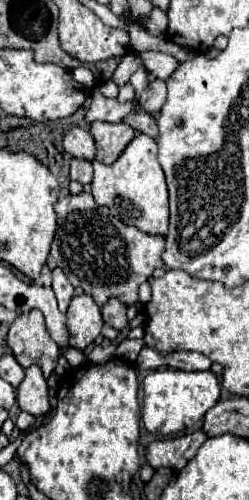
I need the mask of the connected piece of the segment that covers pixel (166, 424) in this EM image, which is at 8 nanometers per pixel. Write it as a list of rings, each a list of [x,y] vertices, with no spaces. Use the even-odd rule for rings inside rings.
[[[172,368],[154,370],[144,378],[142,390],[144,390],[142,422],[148,432],[162,434],[162,436],[182,432],[184,426],[186,428],[196,426],[202,420],[202,416],[220,398],[218,378],[210,370],[208,372],[184,372],[184,370],[172,370]]]

